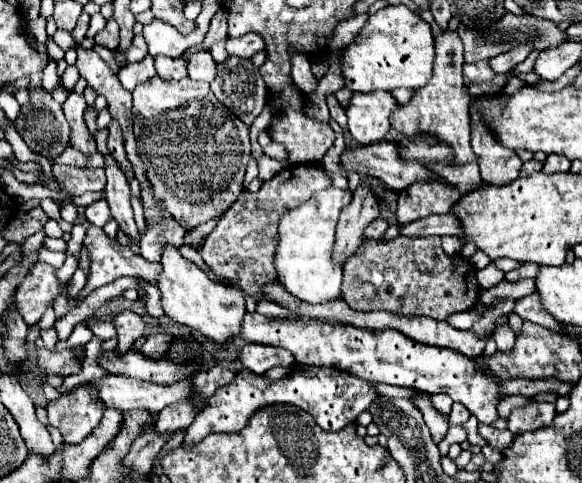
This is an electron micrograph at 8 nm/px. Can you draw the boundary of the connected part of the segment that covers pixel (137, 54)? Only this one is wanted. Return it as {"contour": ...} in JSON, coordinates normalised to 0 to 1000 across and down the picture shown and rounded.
{"contour":[[[237,70],[237,75],[227,79],[227,91],[220,95],[216,108],[203,108],[203,104],[196,108],[203,137],[210,137],[210,133],[227,133],[227,128],[241,128],[251,112],[254,112],[254,99],[251,99],[251,91],[247,91],[247,75],[244,75],[244,70]]]}

